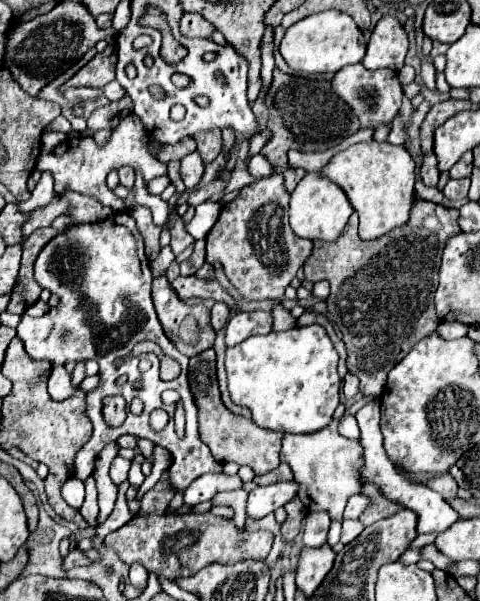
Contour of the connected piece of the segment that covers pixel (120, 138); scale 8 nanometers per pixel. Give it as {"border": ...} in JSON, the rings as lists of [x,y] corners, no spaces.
{"border":[[[129,114],[113,130],[111,140],[105,146],[97,146],[97,142],[89,136],[87,138],[85,136],[71,136],[65,142],[61,142],[59,146],[55,146],[53,150],[41,152],[41,156],[37,160],[37,170],[53,174],[55,194],[63,194],[65,190],[73,190],[73,192],[79,192],[79,194],[85,194],[85,196],[99,200],[103,206],[109,206],[113,212],[123,212],[123,210],[127,212],[127,206],[123,204],[123,200],[117,198],[115,192],[107,188],[105,178],[111,170],[121,168],[125,164],[133,166],[133,168],[141,168],[145,182],[157,178],[157,176],[167,176],[167,164],[161,164],[159,160],[151,158],[151,154],[147,150],[147,142],[149,142],[149,134],[147,134],[143,122],[139,120],[139,116]]]}

